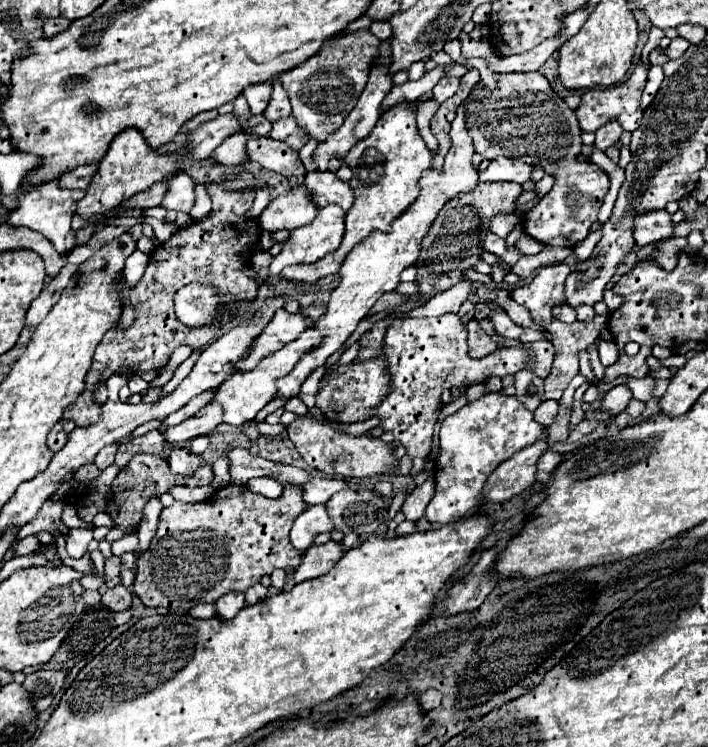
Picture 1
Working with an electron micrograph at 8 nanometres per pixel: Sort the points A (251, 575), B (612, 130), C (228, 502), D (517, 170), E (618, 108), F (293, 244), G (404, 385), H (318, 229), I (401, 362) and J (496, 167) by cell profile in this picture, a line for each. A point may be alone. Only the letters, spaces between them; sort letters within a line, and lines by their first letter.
A C
B
D J
E
F H
G I

